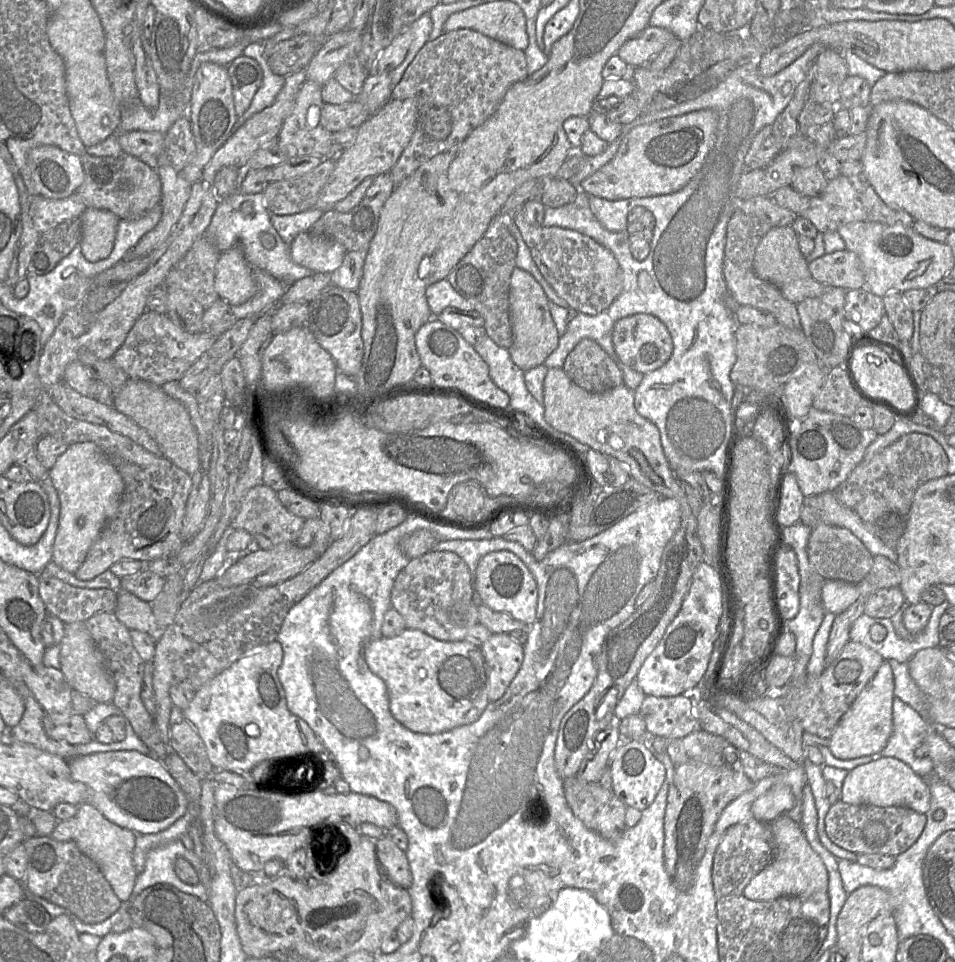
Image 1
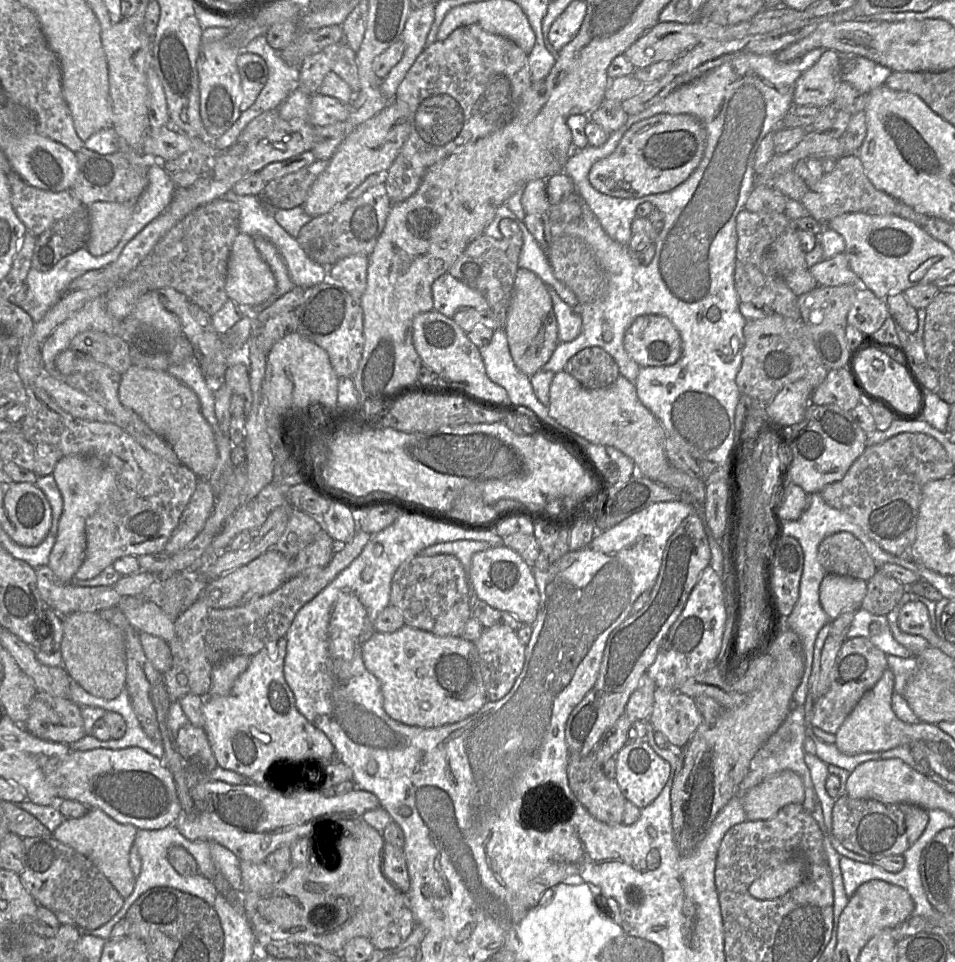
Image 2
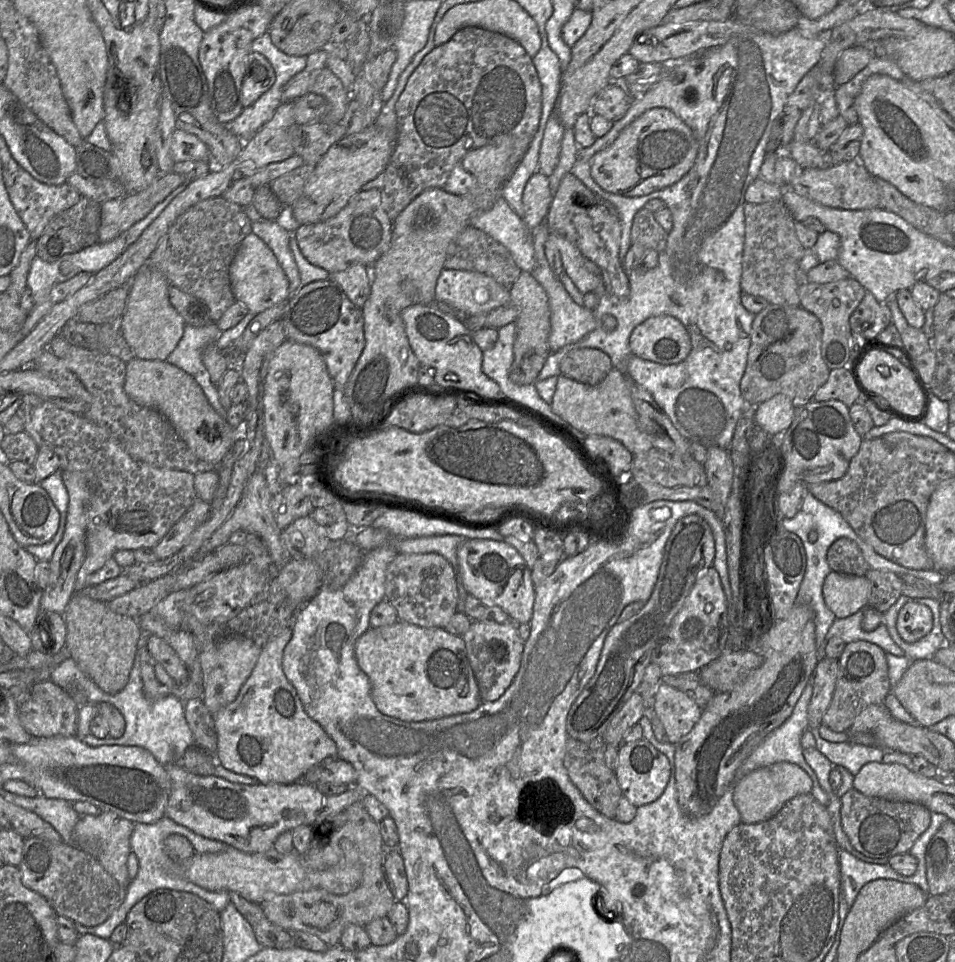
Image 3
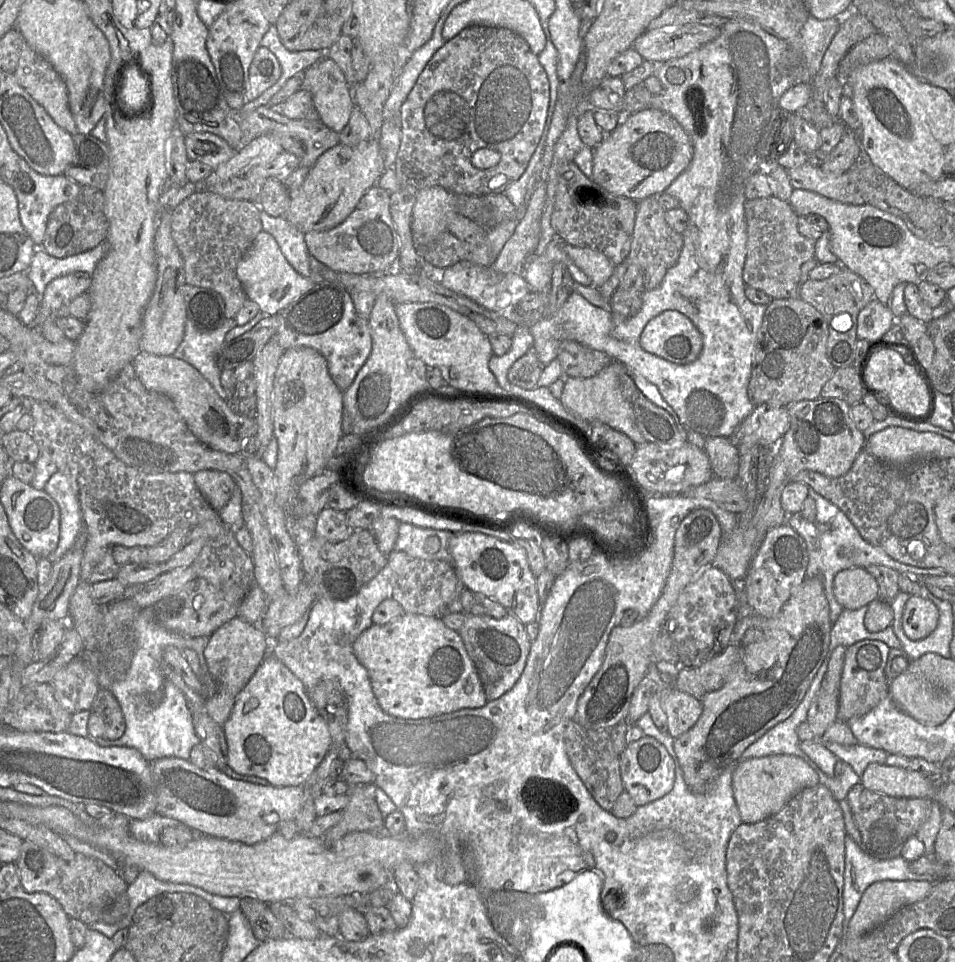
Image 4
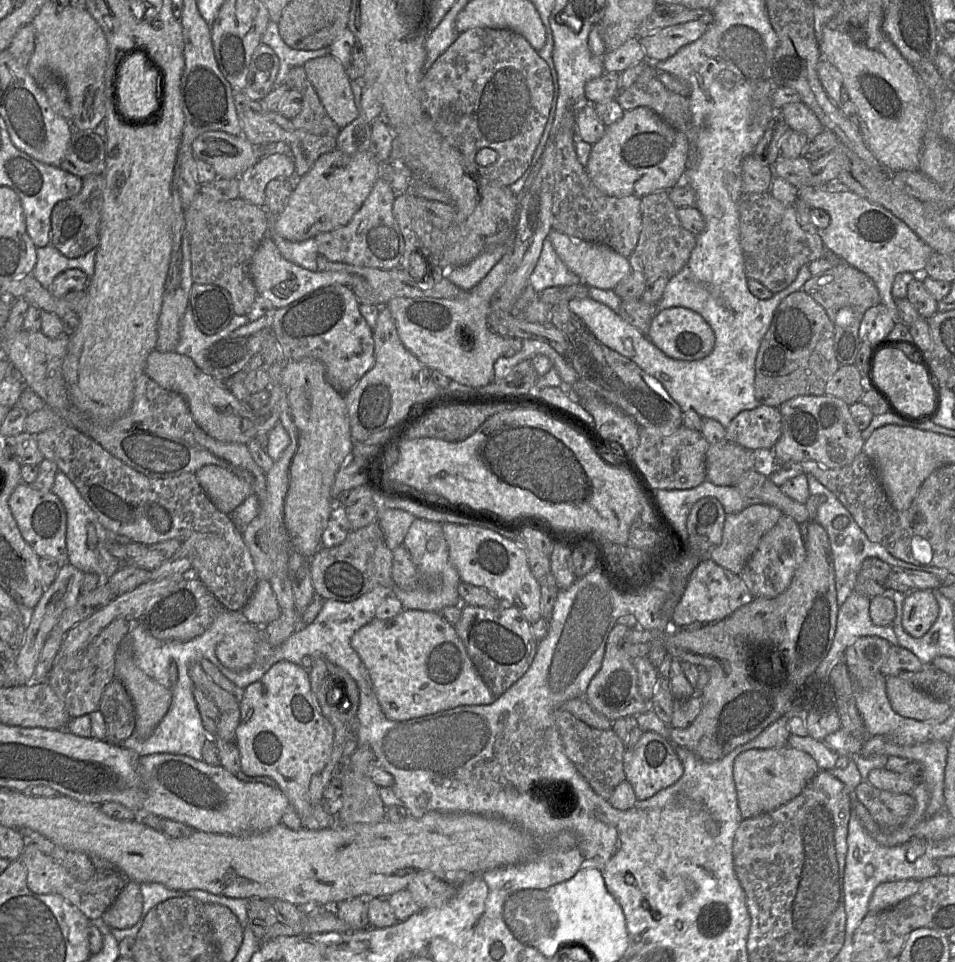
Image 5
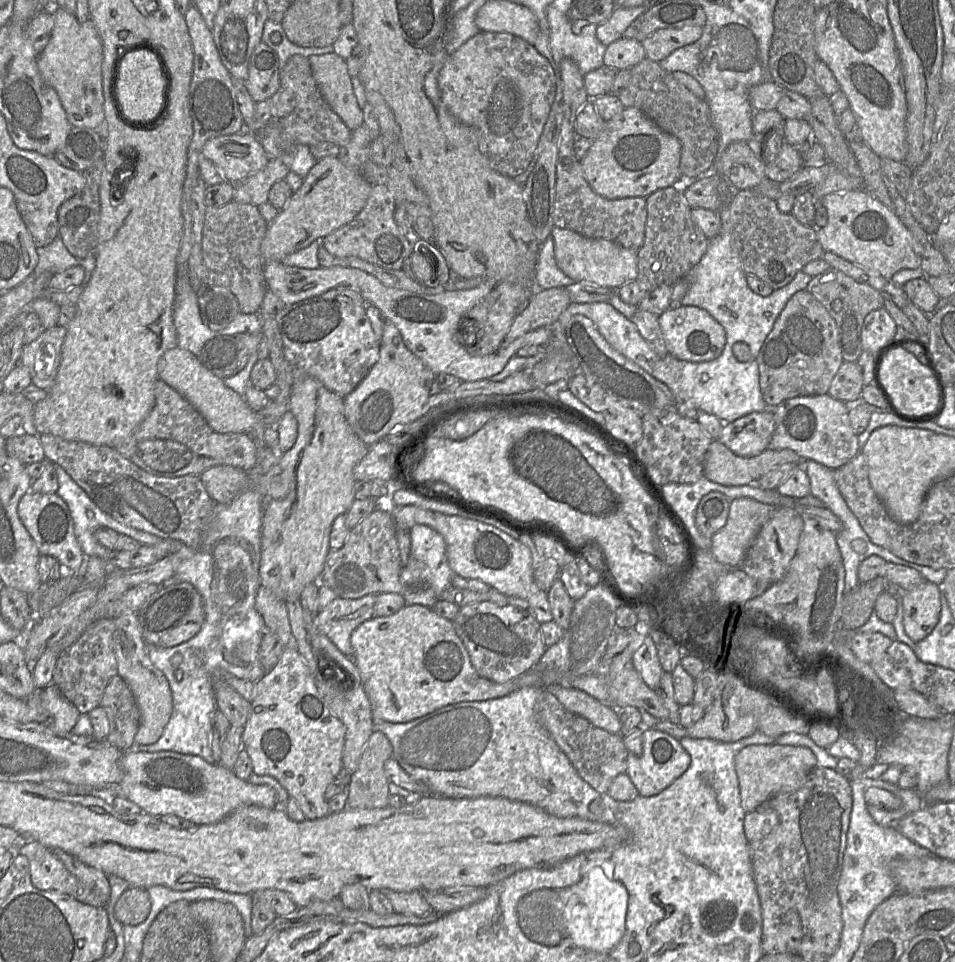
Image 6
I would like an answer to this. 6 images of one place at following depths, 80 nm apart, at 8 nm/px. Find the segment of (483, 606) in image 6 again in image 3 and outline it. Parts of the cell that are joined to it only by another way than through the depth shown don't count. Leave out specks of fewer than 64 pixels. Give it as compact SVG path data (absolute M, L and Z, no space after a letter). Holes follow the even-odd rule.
M473 621L462 639L482 701L499 699L511 685L521 665L525 642L518 635L517 624Z

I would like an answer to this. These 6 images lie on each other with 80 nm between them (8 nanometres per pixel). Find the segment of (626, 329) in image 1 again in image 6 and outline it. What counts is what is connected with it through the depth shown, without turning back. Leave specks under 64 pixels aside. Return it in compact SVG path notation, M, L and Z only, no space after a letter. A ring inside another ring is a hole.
M696 306L669 308L658 317L659 325L670 355L688 362L704 362L718 358L726 343L723 326L706 310Z

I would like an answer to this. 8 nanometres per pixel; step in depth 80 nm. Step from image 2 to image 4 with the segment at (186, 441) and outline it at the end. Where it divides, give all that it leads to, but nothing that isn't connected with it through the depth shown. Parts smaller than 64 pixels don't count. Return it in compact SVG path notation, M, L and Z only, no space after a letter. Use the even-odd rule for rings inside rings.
M141 351L131 363L142 384L151 391L168 396L189 430L206 446L229 454L239 453L246 440L257 433L254 418L235 414L202 374L173 355L155 355Z

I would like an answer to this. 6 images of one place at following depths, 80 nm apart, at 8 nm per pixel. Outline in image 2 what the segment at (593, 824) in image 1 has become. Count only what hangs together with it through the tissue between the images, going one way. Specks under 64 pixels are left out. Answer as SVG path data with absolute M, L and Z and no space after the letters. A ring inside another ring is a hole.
M569 753L567 773L572 792L595 819L609 825L623 823L626 799L615 778L609 779L604 774L602 764L595 760L592 753L583 757Z

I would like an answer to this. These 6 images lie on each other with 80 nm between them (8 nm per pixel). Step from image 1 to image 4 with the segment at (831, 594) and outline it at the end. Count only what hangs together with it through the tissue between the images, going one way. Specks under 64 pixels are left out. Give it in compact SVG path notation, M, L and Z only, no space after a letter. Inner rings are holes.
M852 567L836 574L833 594L843 609L856 610L877 599L879 587L865 568Z

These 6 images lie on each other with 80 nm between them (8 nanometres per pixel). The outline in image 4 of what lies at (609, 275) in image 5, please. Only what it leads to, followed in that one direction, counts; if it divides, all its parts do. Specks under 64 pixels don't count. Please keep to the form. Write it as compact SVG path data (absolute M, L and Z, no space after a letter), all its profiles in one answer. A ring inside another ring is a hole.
M561 242L561 247L569 259L590 278L592 286L600 287L614 273L616 266L599 251L564 242Z

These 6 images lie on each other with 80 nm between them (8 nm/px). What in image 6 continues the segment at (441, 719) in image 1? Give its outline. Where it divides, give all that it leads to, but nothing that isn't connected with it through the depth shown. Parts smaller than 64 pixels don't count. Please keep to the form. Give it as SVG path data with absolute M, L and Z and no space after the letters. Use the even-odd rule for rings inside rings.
M406 605L391 616L373 617L363 622L352 632L350 643L353 648L353 660L360 672L364 690L372 706L373 717L387 722L406 723L447 705L500 698L523 687L543 688L556 684L566 684L582 690L601 703L613 706L610 701L607 678L600 673L570 676L556 671L530 669L505 683L496 683L481 677L473 667L453 622L422 605Z

